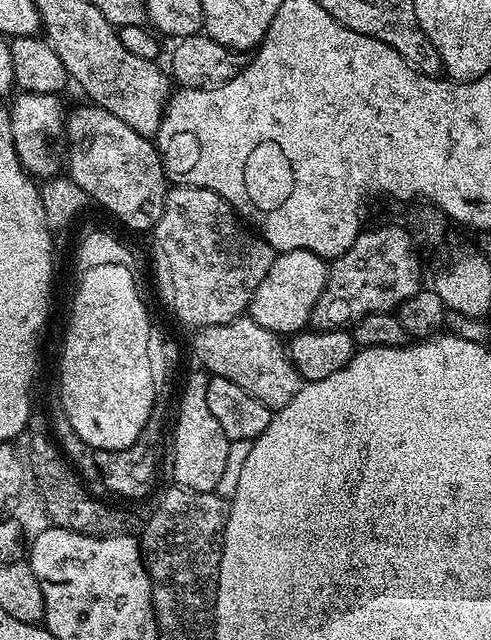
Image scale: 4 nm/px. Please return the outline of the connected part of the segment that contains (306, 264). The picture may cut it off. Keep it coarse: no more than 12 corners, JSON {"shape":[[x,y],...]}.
{"shape":[[278,252],[251,319],[280,337],[304,330],[327,284],[326,260]]}

